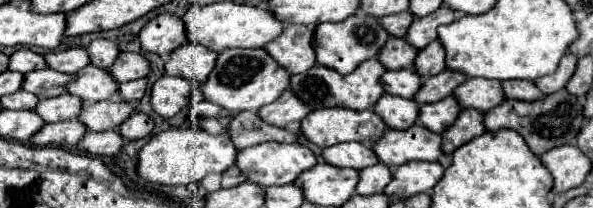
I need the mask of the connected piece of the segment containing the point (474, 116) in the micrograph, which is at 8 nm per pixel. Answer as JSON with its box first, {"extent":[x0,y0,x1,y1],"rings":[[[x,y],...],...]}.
{"extent":[443,108,485,154],"rings":[[[465,108],[461,112],[461,118],[457,118],[457,122],[449,130],[445,130],[445,134],[443,134],[445,152],[451,154],[453,150],[471,142],[475,136],[479,136],[483,132],[485,132],[483,112],[475,110],[475,108]]]}

